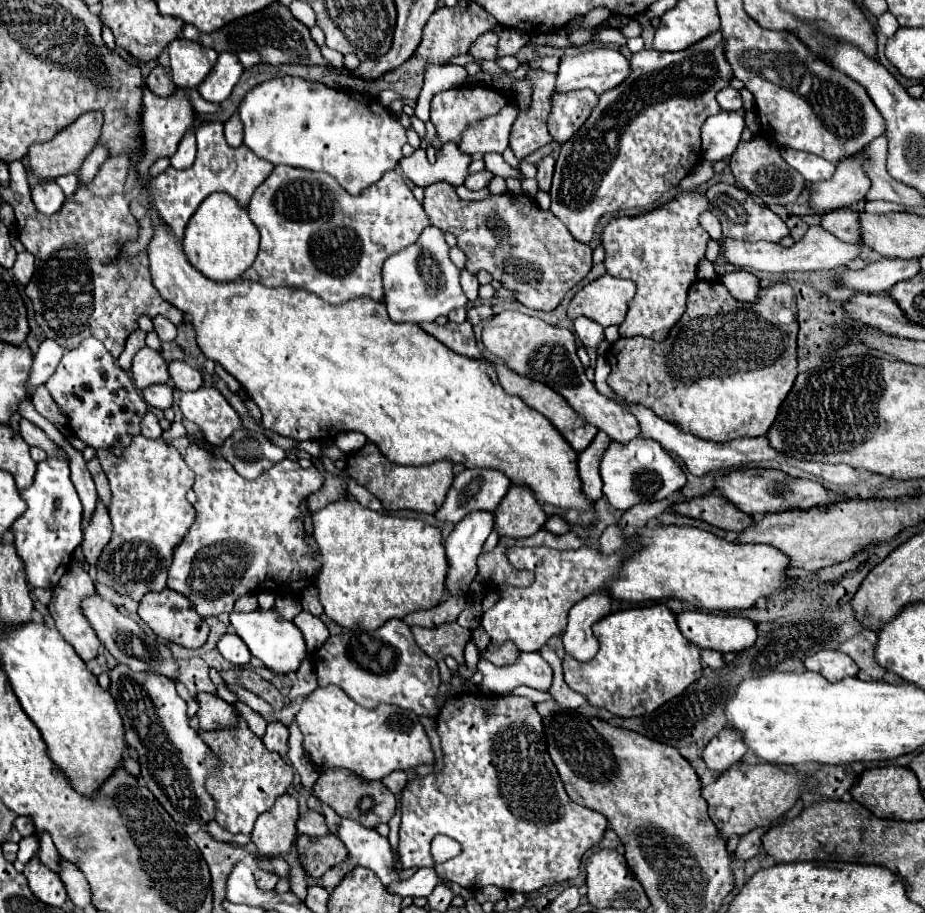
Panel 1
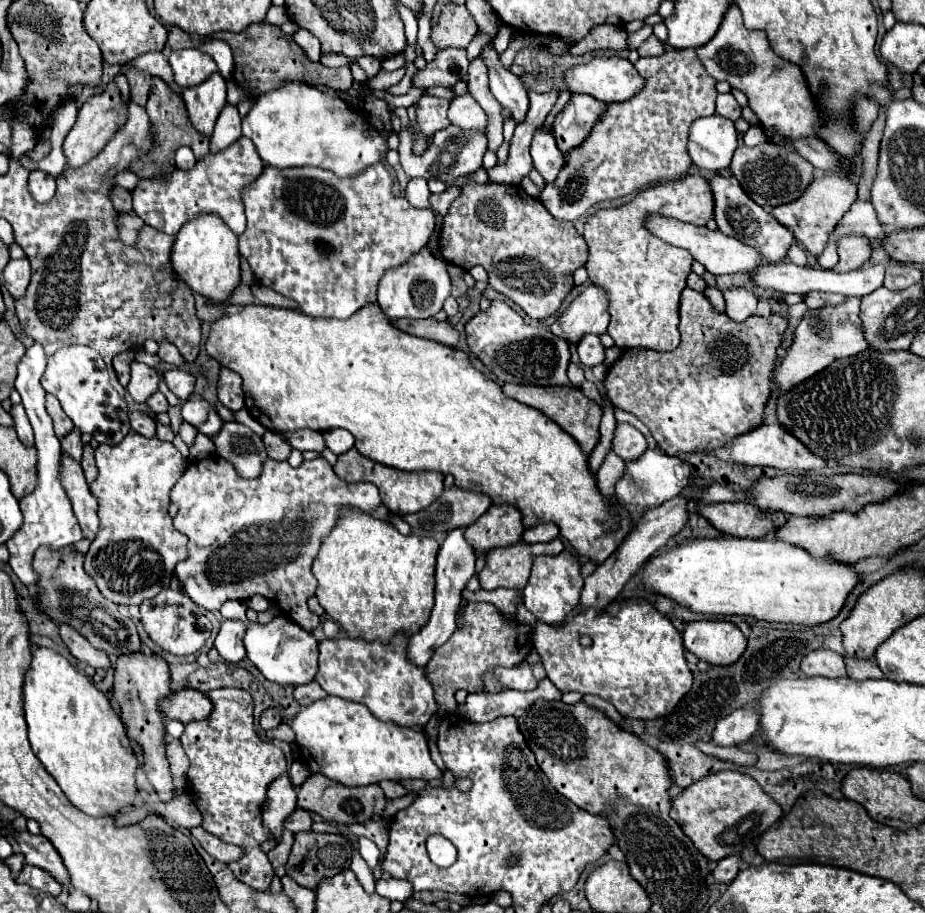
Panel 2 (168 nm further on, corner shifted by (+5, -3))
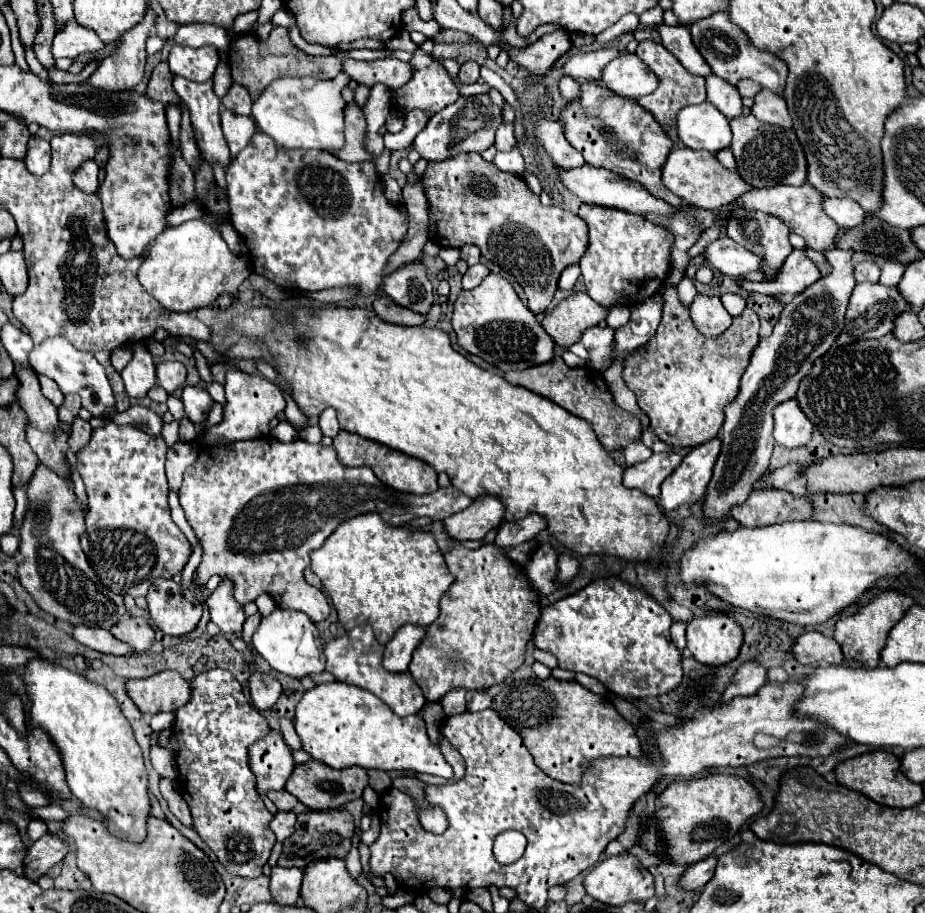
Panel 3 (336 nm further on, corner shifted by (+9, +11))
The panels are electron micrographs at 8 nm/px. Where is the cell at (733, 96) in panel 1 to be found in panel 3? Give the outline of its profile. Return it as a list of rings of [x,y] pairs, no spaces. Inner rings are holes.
[[[710,74],[706,76],[706,88],[708,88],[708,102],[714,104],[728,120],[742,114],[742,100],[736,90],[736,86],[728,82],[720,82],[718,76]]]

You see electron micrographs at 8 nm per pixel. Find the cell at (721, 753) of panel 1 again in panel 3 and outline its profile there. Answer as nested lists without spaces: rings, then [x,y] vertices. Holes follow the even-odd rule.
[[[744,662],[740,670],[736,670],[736,678],[728,684],[728,690],[724,690],[722,702],[730,702],[734,696],[750,696],[756,694],[758,688],[762,688],[766,682],[766,670],[764,666],[756,666],[756,662]]]

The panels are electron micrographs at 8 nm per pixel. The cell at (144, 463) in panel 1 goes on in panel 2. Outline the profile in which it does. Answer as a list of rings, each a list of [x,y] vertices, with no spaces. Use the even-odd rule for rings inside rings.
[[[130,430],[130,434],[118,446],[100,444],[96,448],[96,466],[100,472],[90,490],[98,500],[100,532],[96,534],[84,558],[84,570],[94,578],[104,598],[116,604],[140,604],[142,600],[152,598],[162,588],[170,586],[176,562],[186,558],[186,536],[174,528],[168,514],[170,492],[184,474],[186,458],[176,450],[172,442],[144,438],[138,432]]]

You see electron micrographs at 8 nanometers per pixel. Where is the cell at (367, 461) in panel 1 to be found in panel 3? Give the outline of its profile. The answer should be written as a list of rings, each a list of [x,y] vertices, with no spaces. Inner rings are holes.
[[[340,430],[338,436],[334,438],[334,448],[338,452],[338,458],[342,464],[346,466],[368,466],[372,468],[372,472],[378,476],[380,482],[400,490],[400,492],[410,492],[410,494],[430,494],[438,488],[436,484],[436,470],[432,466],[428,466],[426,462],[406,456],[398,450],[392,450],[380,442],[362,438],[358,434],[350,434],[346,430]]]

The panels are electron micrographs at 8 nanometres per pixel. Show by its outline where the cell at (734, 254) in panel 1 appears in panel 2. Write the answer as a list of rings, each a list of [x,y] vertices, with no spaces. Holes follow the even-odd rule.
[[[650,216],[648,218],[648,230],[662,238],[668,244],[674,244],[678,248],[686,248],[694,260],[706,266],[708,272],[714,275],[734,274],[734,272],[754,272],[760,266],[768,266],[768,260],[764,260],[756,248],[748,248],[746,244],[740,244],[740,240],[734,240],[732,236],[724,236],[720,230],[712,232],[708,228],[692,226],[692,224],[682,224],[674,218],[664,218],[664,216]]]

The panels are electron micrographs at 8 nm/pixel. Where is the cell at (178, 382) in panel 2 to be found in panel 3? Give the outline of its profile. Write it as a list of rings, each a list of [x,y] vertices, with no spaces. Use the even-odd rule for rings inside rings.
[[[164,360],[156,368],[156,378],[158,378],[158,384],[168,394],[172,394],[176,388],[180,388],[184,384],[186,368],[184,368],[184,364],[180,364],[176,360]]]

